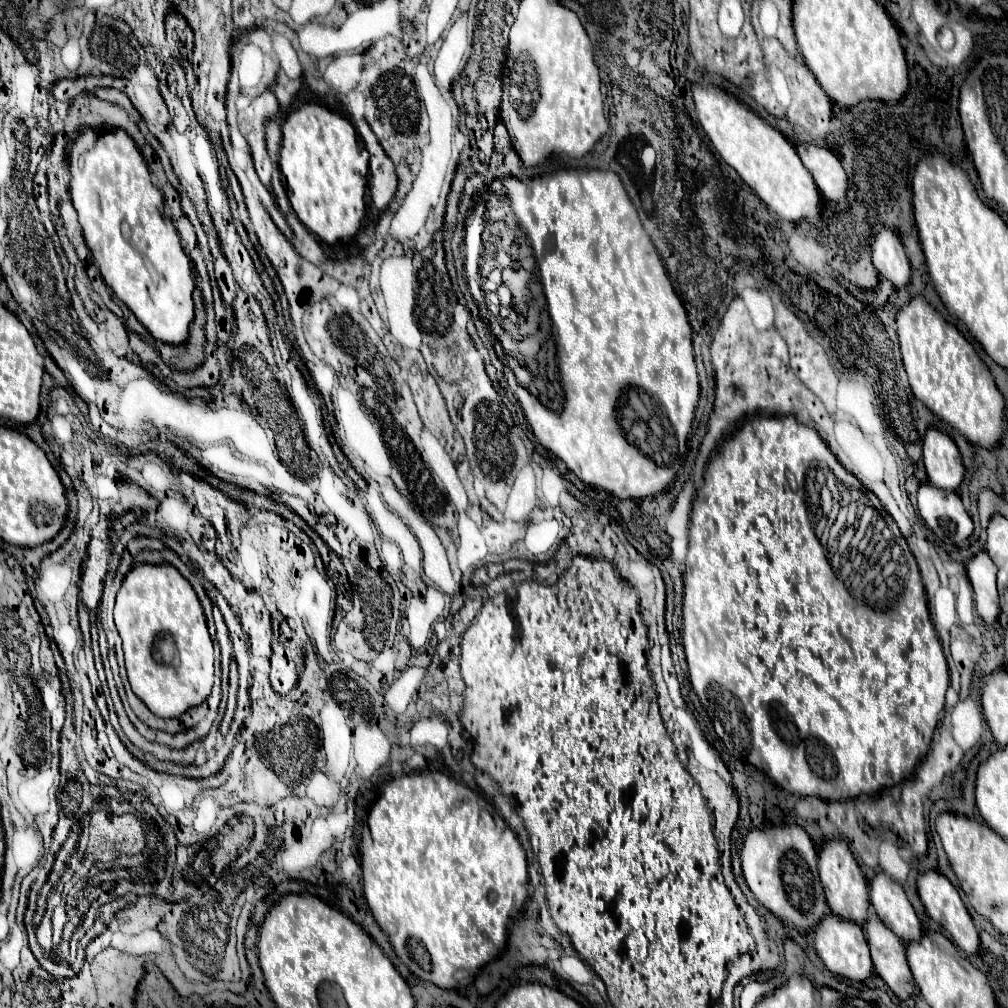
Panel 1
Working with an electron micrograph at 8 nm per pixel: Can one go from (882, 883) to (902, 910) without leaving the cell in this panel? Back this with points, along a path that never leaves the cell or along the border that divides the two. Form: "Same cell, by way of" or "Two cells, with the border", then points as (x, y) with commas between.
Same cell, by way of (892, 897)

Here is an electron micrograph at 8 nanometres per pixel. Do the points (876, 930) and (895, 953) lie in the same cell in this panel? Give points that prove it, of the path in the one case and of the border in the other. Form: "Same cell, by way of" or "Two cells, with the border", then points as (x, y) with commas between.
Same cell, by way of (883, 942)

